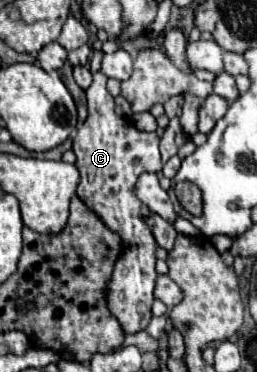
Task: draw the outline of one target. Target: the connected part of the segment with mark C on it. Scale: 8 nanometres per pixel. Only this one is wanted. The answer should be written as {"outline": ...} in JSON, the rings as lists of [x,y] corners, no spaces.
{"outline":[[[94,73],[94,81],[86,91],[88,97],[88,119],[84,127],[78,129],[74,137],[76,167],[80,171],[78,197],[112,229],[116,231],[126,249],[116,261],[112,281],[108,285],[108,309],[120,321],[124,333],[136,333],[148,325],[152,319],[152,301],[154,301],[154,283],[156,283],[156,241],[152,231],[148,231],[150,209],[144,207],[134,195],[134,183],[140,173],[162,171],[158,135],[144,133],[134,127],[126,127],[124,119],[114,113],[114,99],[106,91],[108,77],[104,73]]]}

